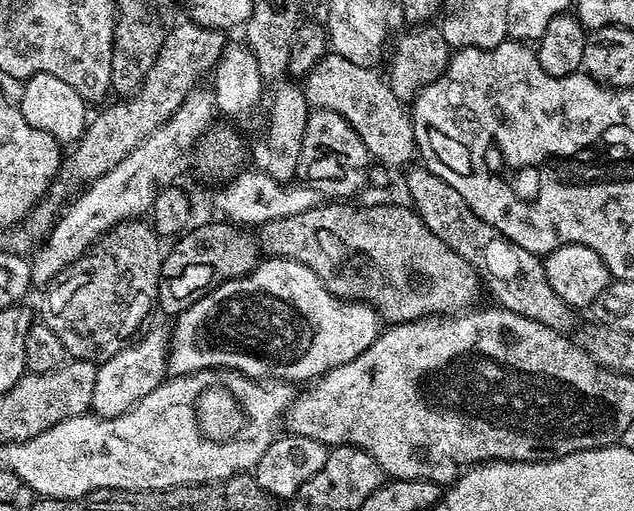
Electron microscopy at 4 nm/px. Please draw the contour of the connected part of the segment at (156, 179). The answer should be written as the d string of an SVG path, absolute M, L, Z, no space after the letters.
M198 87L183 102L183 106L179 106L171 119L159 126L159 130L155 130L155 134L151 134L139 147L131 150L131 154L127 154L127 158L123 158L119 166L107 170L107 174L88 185L60 213L45 243L32 253L32 283L51 283L61 271L62 275L70 269L104 232L110 232L124 220L144 217L152 209L158 192L176 185L179 181L177 179L188 168L190 171L201 137L214 127L213 116L215 117L214 93L208 87Z

